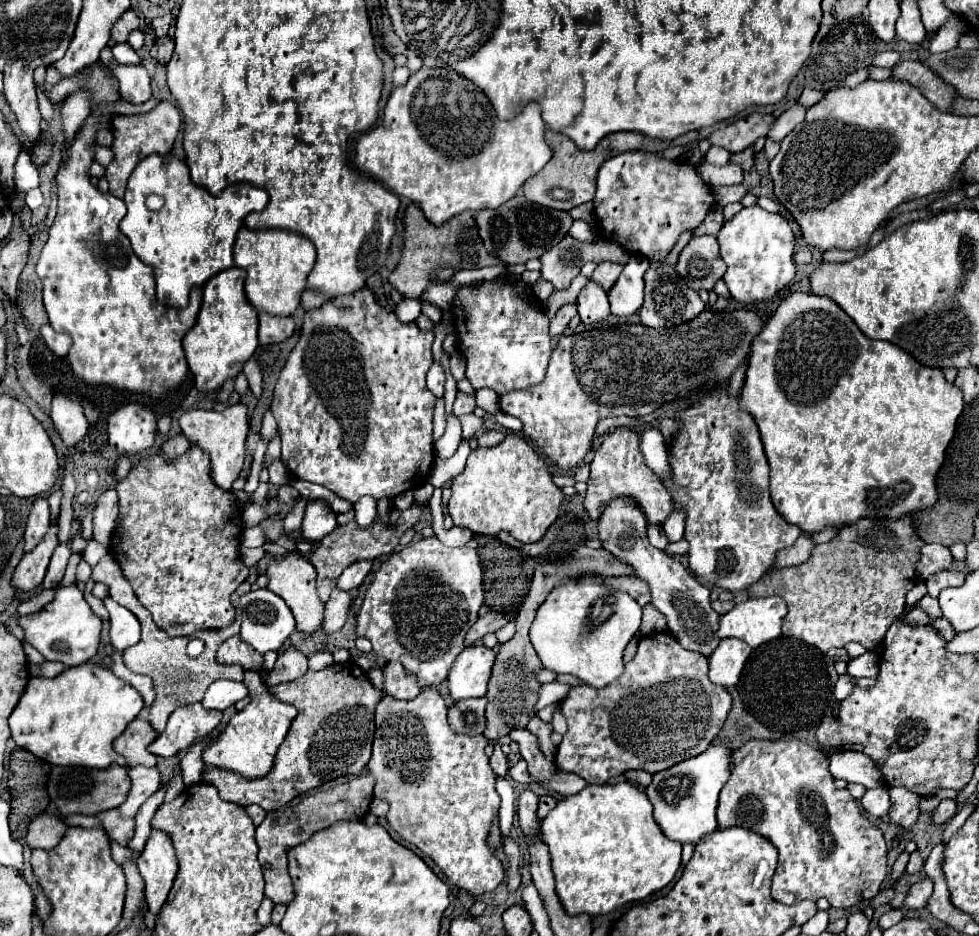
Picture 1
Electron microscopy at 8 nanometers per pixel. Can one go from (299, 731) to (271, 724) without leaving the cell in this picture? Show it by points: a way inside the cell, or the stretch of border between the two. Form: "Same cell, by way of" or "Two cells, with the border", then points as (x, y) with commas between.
Two cells, with the border (277, 754), (284, 739), (286, 739), (286, 735), (288, 735), (290, 725), (296, 718), (297, 709), (293, 705), (278, 701), (274, 697)

